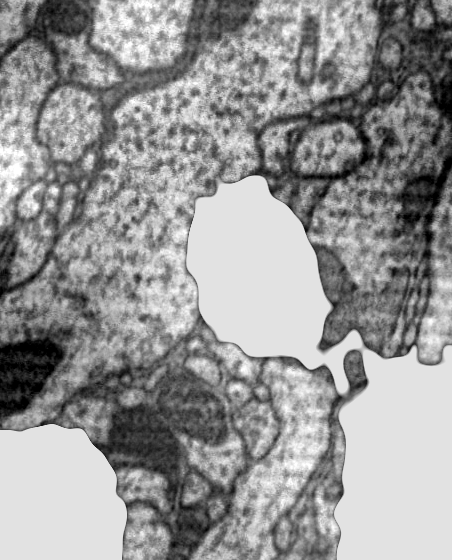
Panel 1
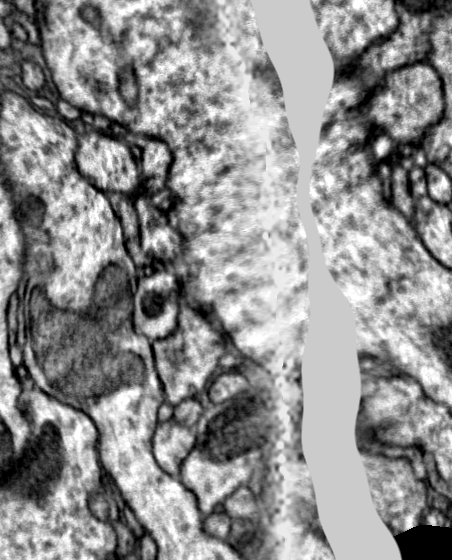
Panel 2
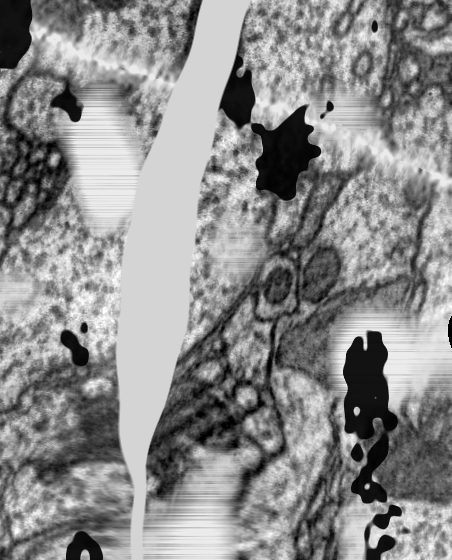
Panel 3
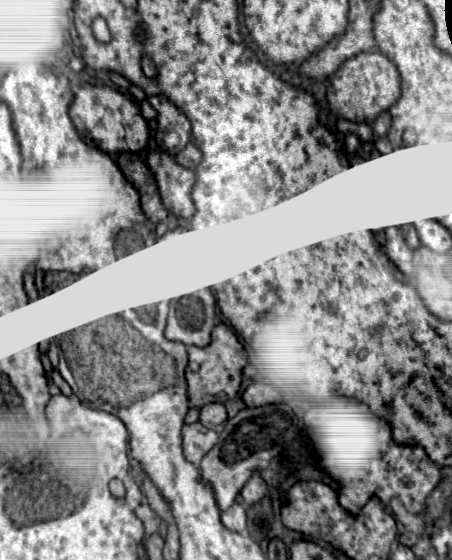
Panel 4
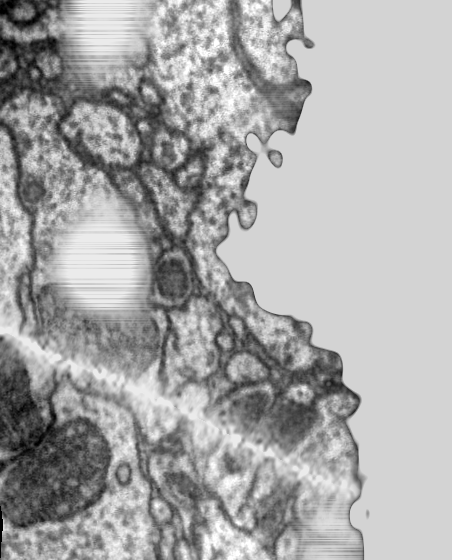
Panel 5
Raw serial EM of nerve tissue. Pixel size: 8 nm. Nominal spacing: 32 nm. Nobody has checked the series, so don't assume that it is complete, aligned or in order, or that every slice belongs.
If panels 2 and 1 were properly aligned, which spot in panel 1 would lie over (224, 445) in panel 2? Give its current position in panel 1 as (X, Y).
(208, 428)

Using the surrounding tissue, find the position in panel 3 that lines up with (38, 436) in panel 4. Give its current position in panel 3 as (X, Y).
(418, 416)

